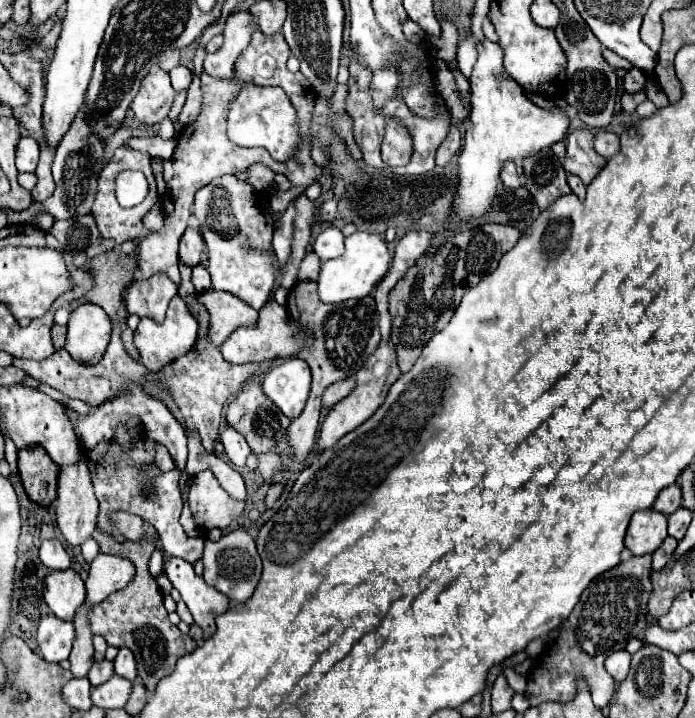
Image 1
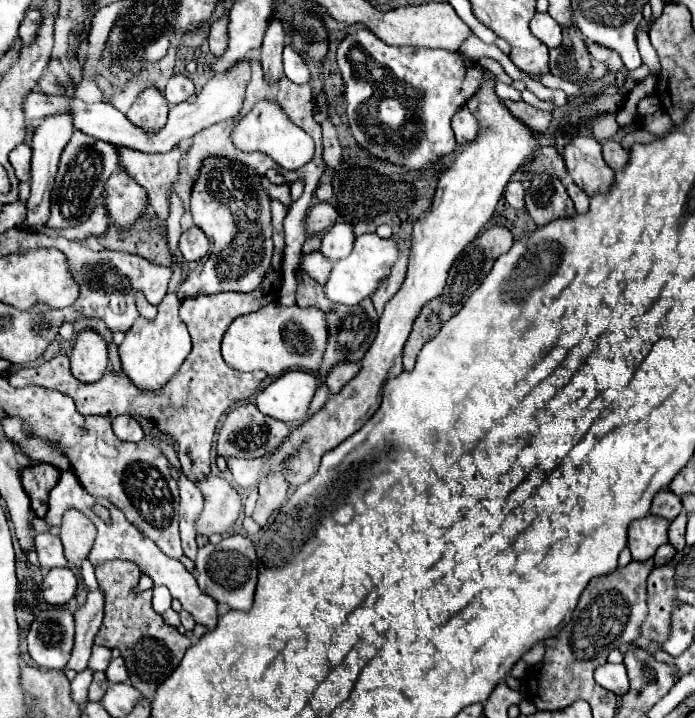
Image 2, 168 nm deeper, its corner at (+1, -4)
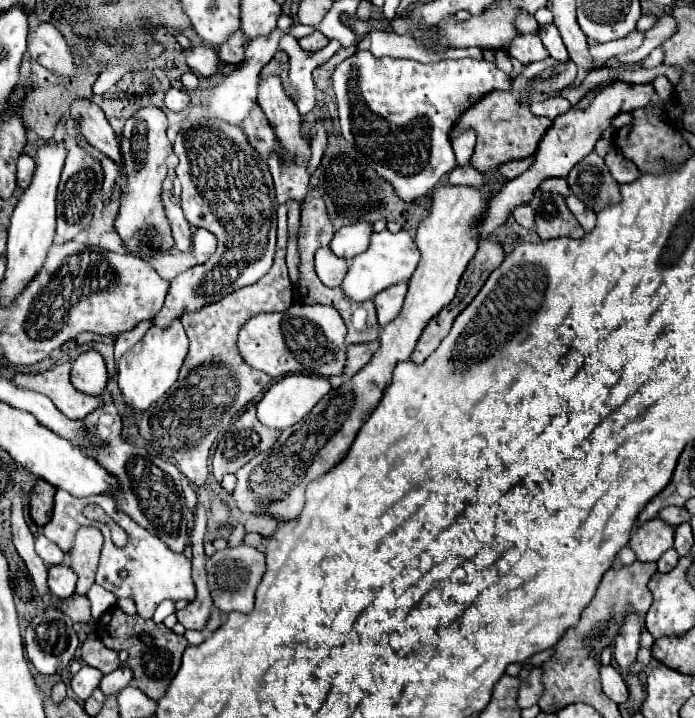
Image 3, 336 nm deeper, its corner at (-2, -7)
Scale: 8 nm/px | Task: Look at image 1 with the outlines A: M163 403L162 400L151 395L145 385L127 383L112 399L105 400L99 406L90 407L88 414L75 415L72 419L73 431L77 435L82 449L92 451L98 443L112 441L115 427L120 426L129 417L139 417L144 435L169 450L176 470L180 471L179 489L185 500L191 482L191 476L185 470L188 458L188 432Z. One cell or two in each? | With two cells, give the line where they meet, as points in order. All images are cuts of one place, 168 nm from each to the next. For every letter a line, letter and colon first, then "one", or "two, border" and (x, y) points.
A: one

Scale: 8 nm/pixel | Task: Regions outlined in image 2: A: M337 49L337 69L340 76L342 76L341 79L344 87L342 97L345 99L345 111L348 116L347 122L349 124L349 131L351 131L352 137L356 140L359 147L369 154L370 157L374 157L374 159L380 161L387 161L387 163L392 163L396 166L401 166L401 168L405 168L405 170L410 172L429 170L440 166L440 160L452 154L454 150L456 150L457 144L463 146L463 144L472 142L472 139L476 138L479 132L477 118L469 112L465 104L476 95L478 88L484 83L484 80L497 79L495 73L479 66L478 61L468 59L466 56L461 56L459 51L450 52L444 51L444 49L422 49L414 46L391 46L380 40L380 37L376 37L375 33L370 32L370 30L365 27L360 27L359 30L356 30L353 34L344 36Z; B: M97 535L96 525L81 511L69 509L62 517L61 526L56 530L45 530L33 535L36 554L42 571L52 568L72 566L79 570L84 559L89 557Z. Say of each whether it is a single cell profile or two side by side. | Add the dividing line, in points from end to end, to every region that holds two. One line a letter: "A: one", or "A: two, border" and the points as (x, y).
A: two, border (464, 105), (453, 114), (450, 121), (456, 145)
B: two, border (57, 531), (62, 544), (63, 556), (69, 565)

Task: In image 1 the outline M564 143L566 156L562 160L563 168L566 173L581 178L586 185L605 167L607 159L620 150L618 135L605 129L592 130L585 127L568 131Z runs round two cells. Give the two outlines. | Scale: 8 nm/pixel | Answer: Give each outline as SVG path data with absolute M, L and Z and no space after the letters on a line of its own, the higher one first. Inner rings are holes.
M585 127L568 131L564 139L566 156L562 160L562 166L566 173L578 176L586 185L596 178L607 162L606 158L595 151L594 133L595 130Z
M605 129L595 130L594 148L603 158L609 159L620 150L620 141L617 134Z

